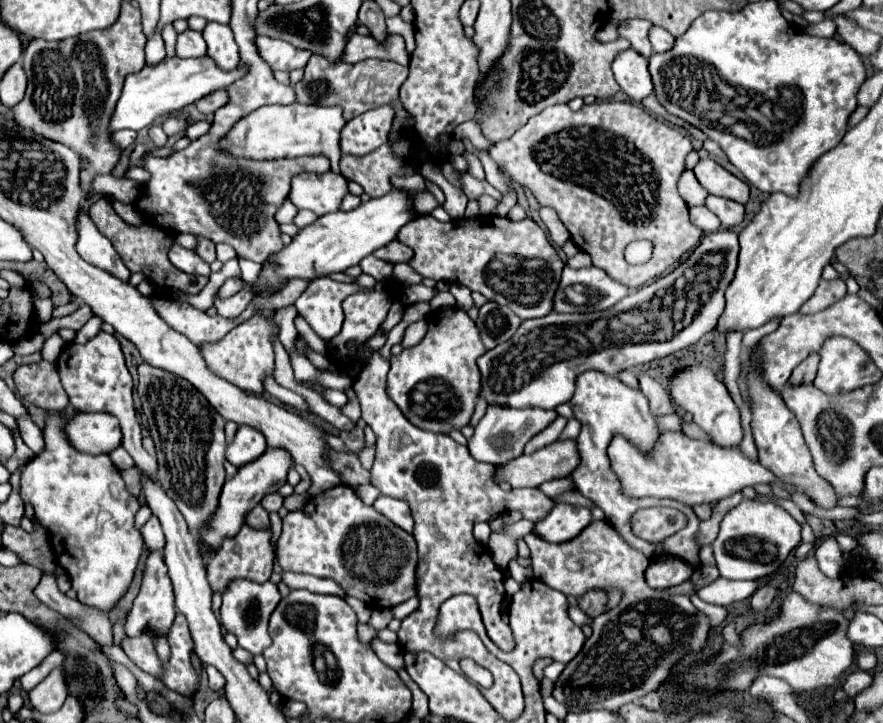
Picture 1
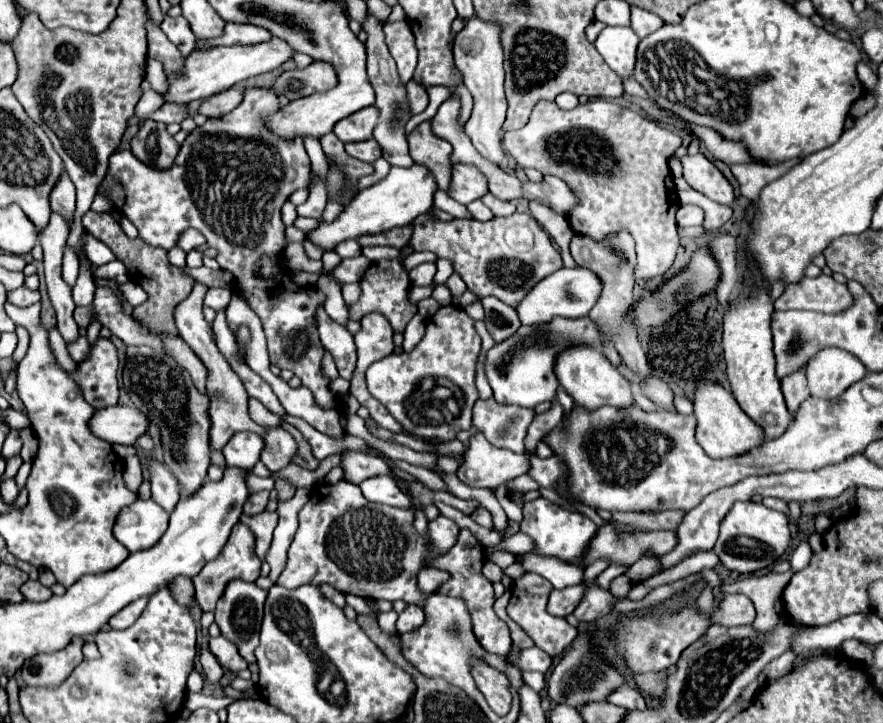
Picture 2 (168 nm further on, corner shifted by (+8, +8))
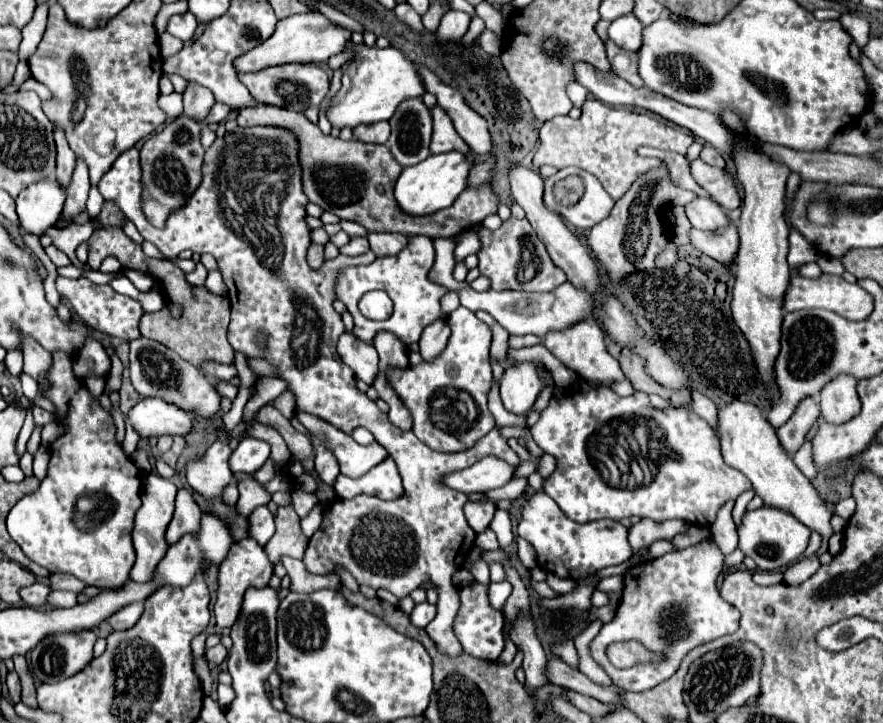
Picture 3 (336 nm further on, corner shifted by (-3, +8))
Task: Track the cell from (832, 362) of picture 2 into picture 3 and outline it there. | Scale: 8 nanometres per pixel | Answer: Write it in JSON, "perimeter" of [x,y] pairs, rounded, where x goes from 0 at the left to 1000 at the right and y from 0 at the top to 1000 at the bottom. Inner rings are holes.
{"perimeter":[[[948,520],[930,539],[930,575],[939,586],[955,586],[973,573],[975,556],[971,548],[971,526],[966,520]]]}

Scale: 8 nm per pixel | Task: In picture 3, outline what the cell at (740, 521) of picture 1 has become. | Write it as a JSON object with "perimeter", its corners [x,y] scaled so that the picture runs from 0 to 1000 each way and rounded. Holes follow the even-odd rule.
{"perimeter":[[[864,700],[864,703],[857,703],[857,705],[844,708],[841,725],[837,728],[835,739],[837,739],[837,758],[841,761],[844,769],[855,775],[857,786],[880,788],[880,786],[887,786],[887,783],[903,777],[909,769],[909,763],[916,752],[918,733],[914,728],[907,728],[905,719],[900,719],[891,708]]]}

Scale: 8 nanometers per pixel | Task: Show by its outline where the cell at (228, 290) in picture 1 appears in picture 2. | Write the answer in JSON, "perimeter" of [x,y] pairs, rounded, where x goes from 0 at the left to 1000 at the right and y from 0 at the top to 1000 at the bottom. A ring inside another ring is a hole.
{"perimeter":[[[236,398],[231,420],[242,426],[242,429],[249,429],[249,426],[256,426],[258,415],[260,415],[260,401],[258,398]]]}

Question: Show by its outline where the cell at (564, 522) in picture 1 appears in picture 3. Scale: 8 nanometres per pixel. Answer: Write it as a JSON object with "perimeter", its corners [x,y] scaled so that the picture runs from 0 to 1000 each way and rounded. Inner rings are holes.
{"perimeter":[[[606,680],[604,686],[599,686],[599,692],[595,692],[586,736],[606,758],[608,783],[633,799],[658,802],[687,783],[706,780],[717,766],[710,747],[712,730],[708,730],[703,722],[676,719],[674,725],[663,728],[651,725],[649,719],[642,719],[642,714],[638,714],[635,703],[617,680]]]}

